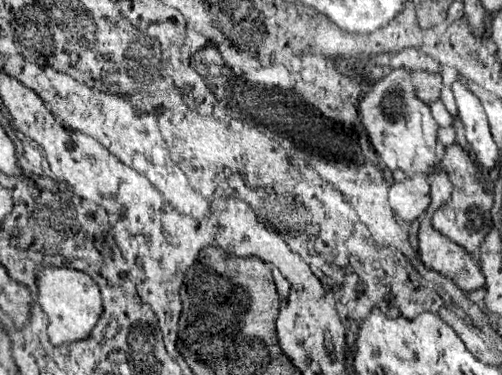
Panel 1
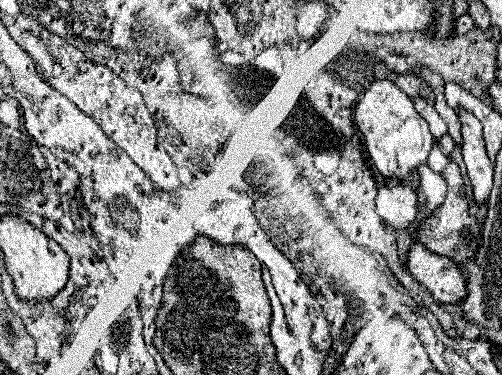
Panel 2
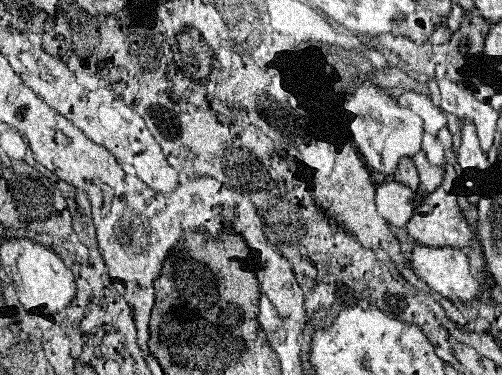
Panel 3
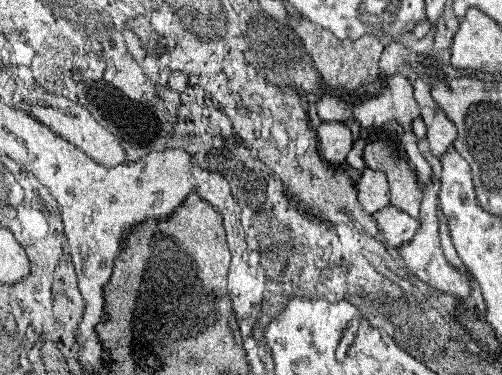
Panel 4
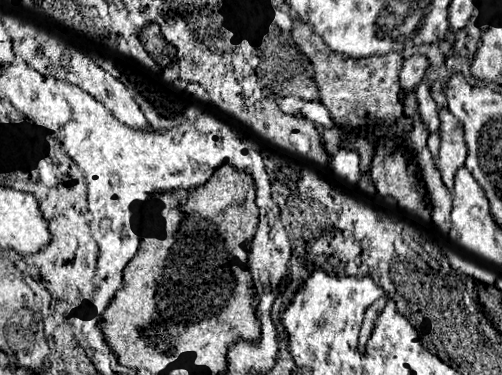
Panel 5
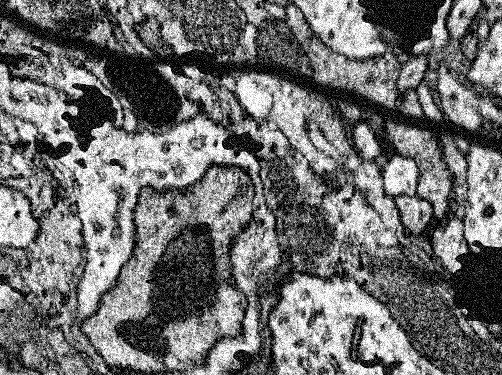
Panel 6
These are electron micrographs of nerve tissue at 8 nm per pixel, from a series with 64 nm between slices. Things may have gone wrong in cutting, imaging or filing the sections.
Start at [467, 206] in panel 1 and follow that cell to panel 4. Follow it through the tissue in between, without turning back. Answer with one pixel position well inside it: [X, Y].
[398, 229]

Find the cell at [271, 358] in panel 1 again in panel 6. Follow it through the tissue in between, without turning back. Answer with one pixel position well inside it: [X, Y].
[177, 297]

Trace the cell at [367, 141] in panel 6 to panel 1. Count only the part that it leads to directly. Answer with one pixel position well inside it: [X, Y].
[402, 128]

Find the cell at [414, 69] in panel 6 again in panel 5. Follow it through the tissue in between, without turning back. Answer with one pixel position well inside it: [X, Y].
[414, 71]

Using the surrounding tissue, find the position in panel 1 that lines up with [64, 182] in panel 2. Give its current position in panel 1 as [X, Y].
[89, 216]

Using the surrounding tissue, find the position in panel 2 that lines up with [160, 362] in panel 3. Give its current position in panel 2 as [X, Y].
[158, 358]

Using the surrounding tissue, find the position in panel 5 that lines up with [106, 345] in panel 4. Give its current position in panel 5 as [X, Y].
[128, 329]

